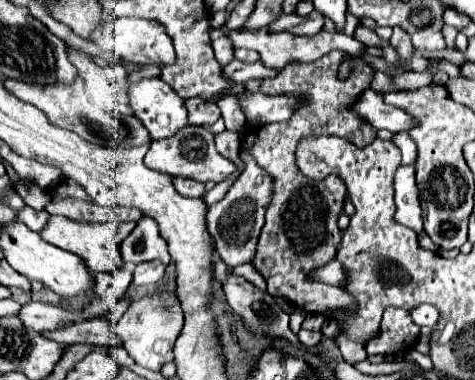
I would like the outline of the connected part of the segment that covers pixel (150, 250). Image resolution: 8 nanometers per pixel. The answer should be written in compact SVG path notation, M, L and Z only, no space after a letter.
M142 217L138 227L122 241L124 263L142 263L160 259L164 265L170 261L166 241L158 233L158 223L152 217Z

